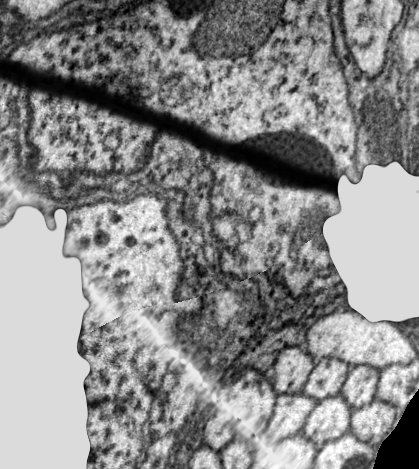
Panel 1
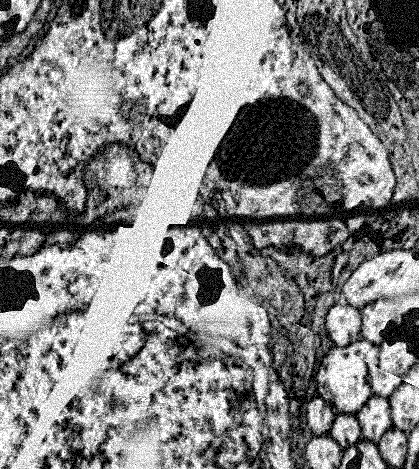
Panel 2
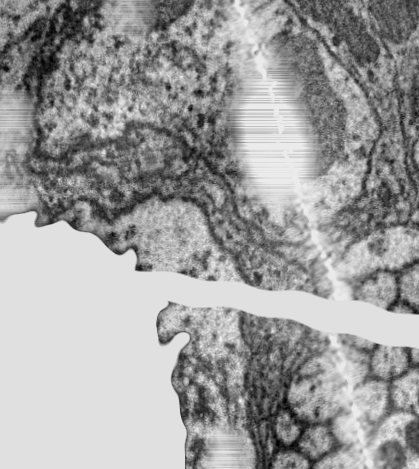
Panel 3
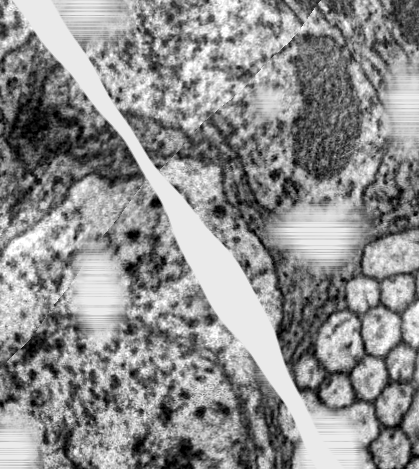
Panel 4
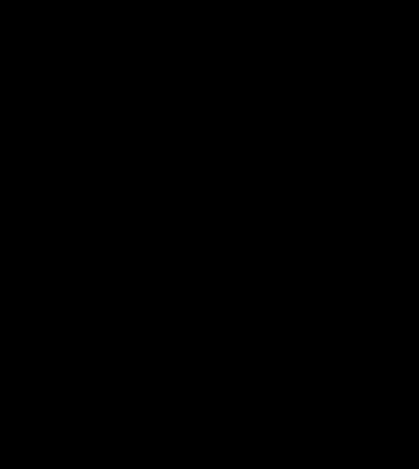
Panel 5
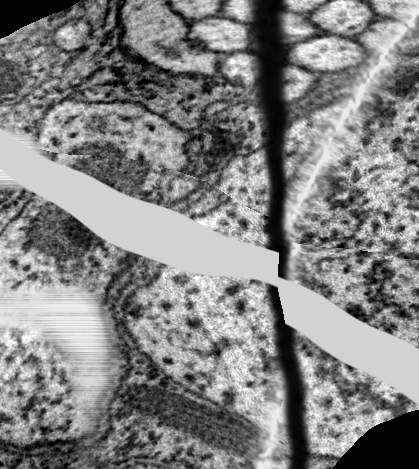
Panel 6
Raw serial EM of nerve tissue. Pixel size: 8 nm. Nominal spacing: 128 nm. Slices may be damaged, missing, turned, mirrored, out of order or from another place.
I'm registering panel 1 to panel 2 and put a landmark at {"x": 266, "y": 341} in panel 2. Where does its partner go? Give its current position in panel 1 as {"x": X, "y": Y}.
{"x": 197, "y": 320}

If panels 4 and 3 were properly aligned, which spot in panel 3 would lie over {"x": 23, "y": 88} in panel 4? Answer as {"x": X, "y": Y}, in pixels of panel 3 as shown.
{"x": 51, "y": 59}

